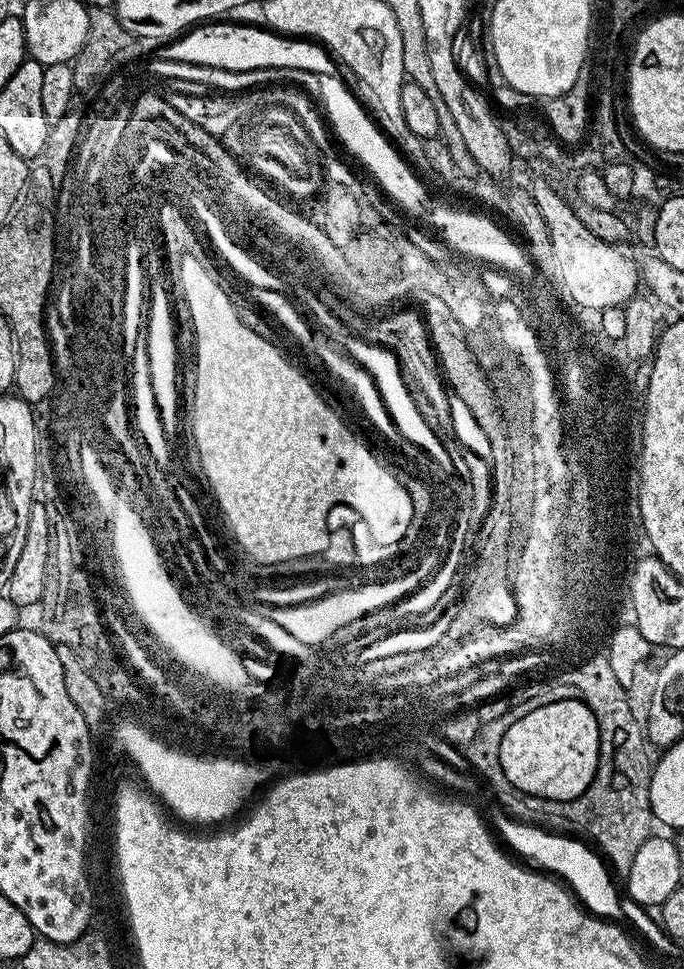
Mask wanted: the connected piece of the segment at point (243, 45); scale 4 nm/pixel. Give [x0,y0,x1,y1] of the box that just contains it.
[163,22,338,77]

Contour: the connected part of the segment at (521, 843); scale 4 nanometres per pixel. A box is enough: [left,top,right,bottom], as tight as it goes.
[490,811,622,921]

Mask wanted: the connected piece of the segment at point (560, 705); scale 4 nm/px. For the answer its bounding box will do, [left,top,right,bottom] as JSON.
[500,698,600,800]

